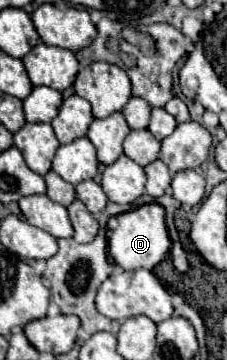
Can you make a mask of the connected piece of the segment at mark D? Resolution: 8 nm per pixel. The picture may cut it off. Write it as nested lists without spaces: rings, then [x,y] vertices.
[[[159,203],[141,205],[127,213],[117,215],[117,229],[109,231],[107,249],[113,261],[123,269],[153,269],[169,251],[171,241],[165,227],[165,211]]]

